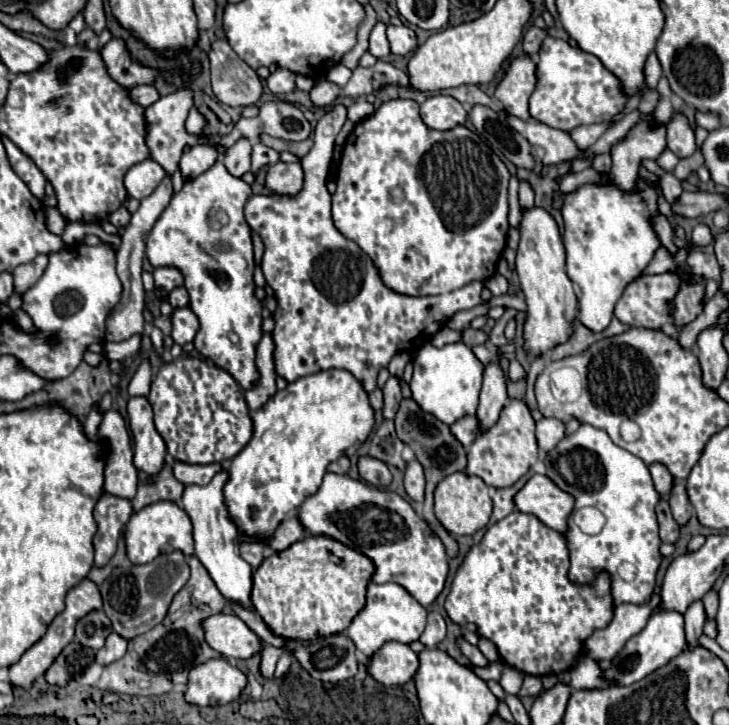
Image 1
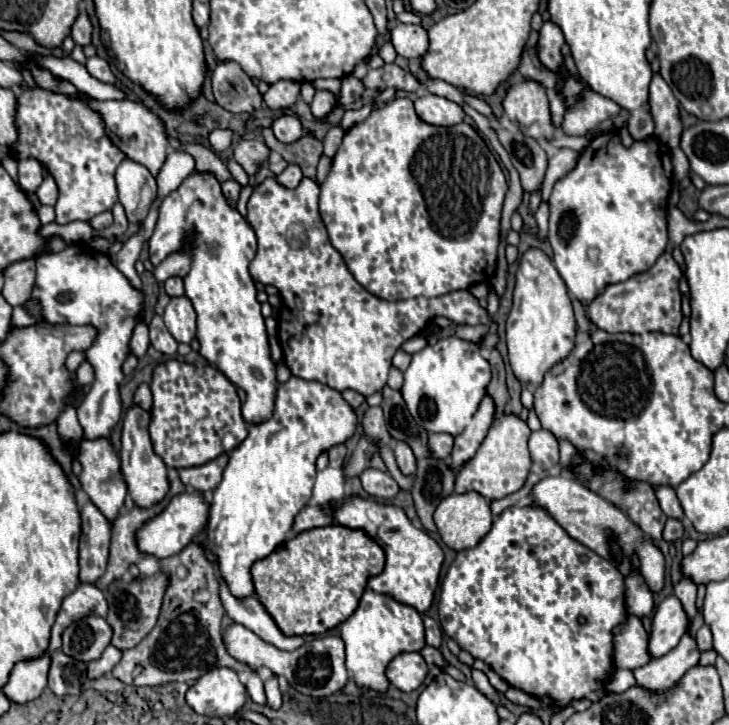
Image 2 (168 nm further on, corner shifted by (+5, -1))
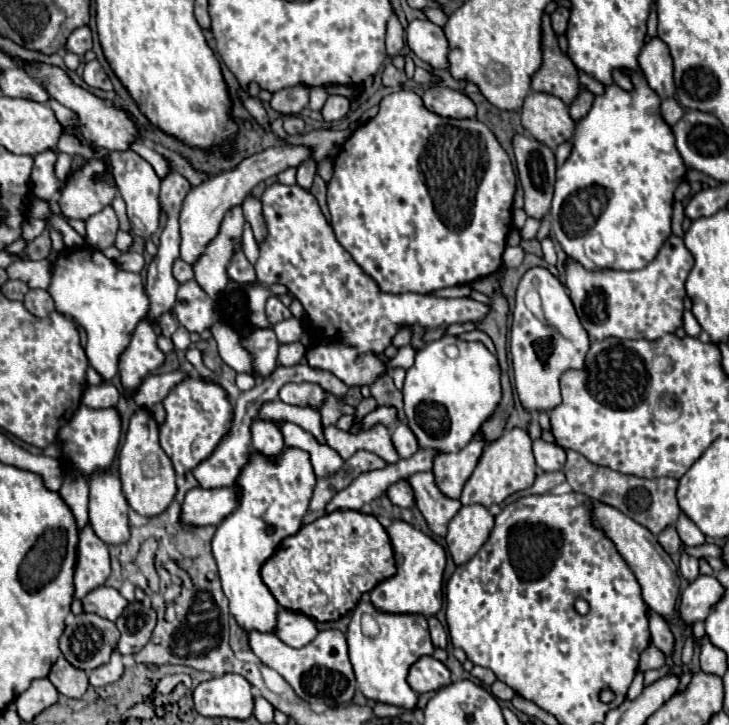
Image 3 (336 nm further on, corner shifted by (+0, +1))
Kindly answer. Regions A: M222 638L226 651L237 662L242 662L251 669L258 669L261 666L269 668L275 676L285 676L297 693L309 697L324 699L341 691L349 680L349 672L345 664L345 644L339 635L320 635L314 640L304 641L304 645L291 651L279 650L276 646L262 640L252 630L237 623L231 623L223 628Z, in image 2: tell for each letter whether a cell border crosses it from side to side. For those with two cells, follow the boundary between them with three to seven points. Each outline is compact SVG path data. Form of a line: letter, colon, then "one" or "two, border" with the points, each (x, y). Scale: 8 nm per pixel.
A: one

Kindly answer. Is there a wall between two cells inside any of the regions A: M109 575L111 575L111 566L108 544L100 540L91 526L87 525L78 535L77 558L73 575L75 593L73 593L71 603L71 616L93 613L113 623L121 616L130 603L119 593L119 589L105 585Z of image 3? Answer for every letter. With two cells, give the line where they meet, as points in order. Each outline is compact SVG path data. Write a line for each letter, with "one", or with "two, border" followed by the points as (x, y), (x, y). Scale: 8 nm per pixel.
A: two, border (104, 585), (95, 587), (81, 601), (84, 612)

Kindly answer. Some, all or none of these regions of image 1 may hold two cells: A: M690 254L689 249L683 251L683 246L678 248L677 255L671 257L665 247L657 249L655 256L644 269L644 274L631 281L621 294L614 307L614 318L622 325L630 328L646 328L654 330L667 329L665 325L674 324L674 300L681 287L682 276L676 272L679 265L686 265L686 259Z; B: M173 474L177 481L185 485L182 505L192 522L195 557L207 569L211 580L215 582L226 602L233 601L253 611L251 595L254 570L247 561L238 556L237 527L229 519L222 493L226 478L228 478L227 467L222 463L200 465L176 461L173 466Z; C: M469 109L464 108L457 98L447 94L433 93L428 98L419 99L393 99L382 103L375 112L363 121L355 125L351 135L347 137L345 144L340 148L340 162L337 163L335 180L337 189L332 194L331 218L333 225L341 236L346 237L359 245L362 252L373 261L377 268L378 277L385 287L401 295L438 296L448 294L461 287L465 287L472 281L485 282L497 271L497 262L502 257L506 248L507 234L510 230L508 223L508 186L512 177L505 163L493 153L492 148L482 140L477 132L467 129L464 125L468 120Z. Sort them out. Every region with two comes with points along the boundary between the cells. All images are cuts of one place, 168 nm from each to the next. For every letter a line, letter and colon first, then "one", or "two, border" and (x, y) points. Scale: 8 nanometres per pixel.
A: two, border (675, 270), (659, 272), (643, 274)
B: two, border (224, 466), (206, 484), (193, 483), (185, 486)
C: two, border (419, 101), (420, 118), (428, 126), (437, 130), (447, 130), (459, 124), (463, 125)

